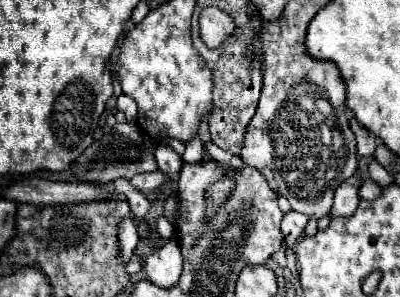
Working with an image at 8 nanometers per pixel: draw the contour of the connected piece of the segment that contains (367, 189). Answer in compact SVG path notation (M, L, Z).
M364 181L360 187L360 197L364 201L374 201L376 197L380 197L380 193L382 193L382 187L376 181Z

